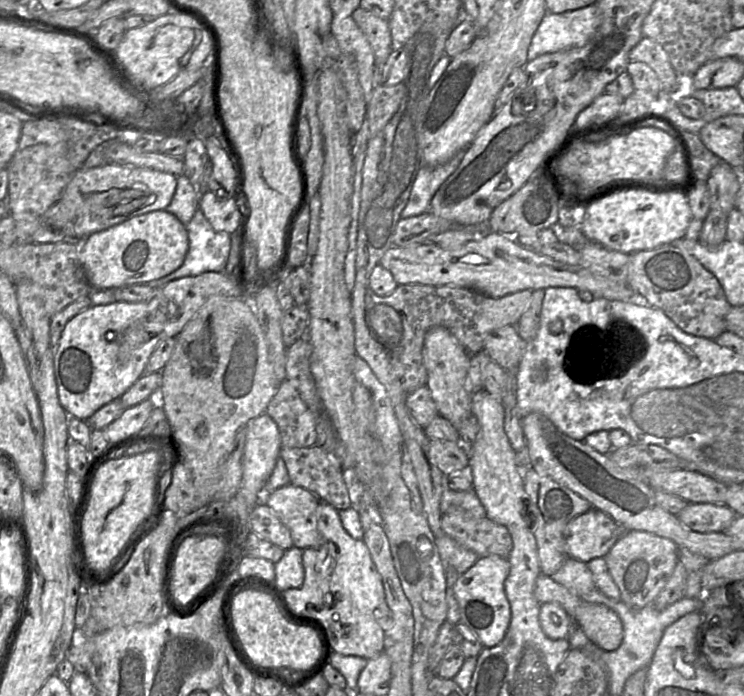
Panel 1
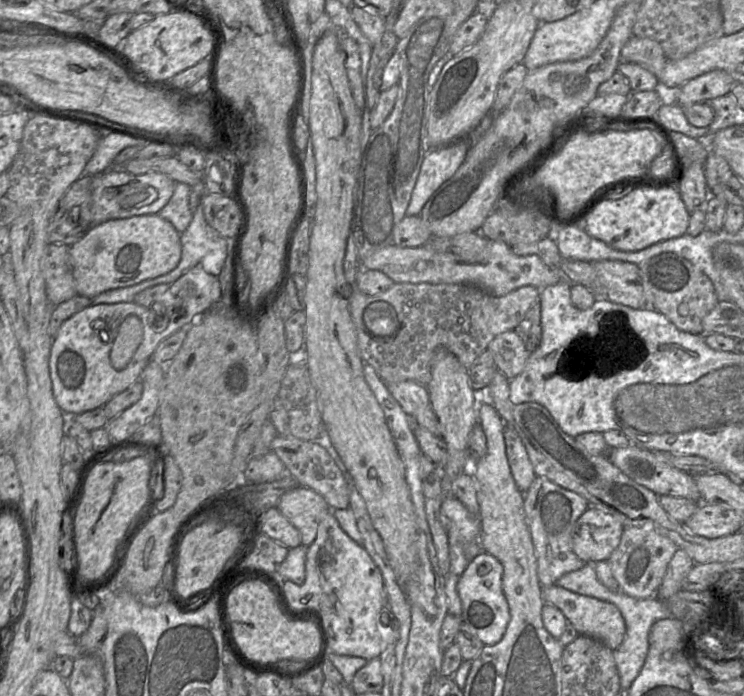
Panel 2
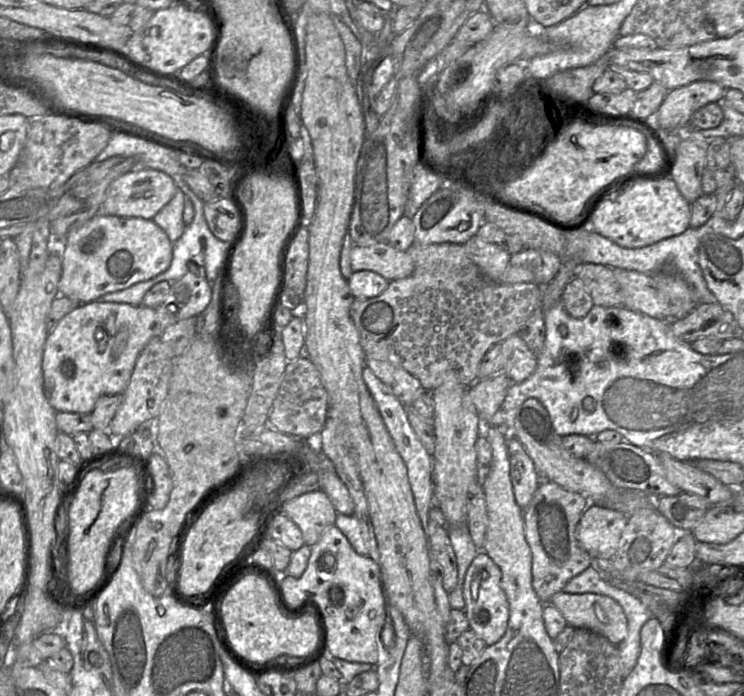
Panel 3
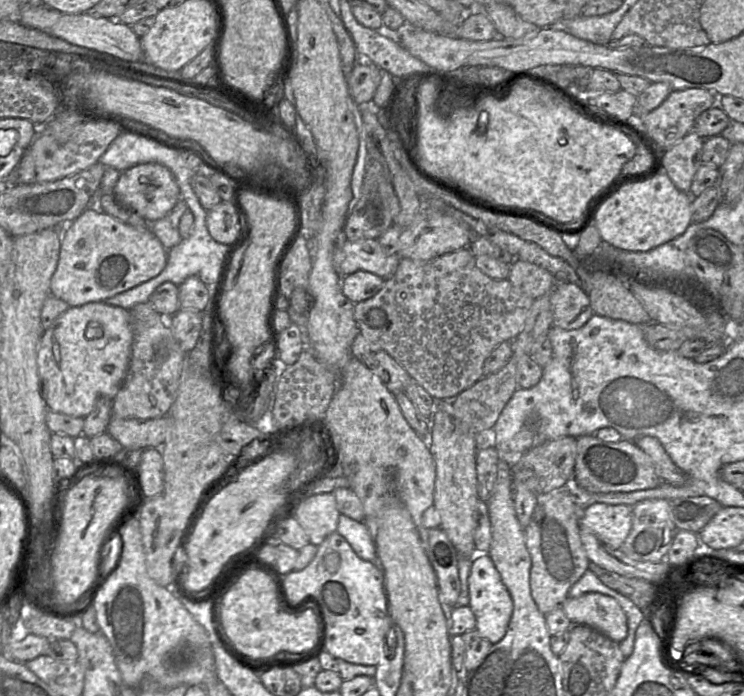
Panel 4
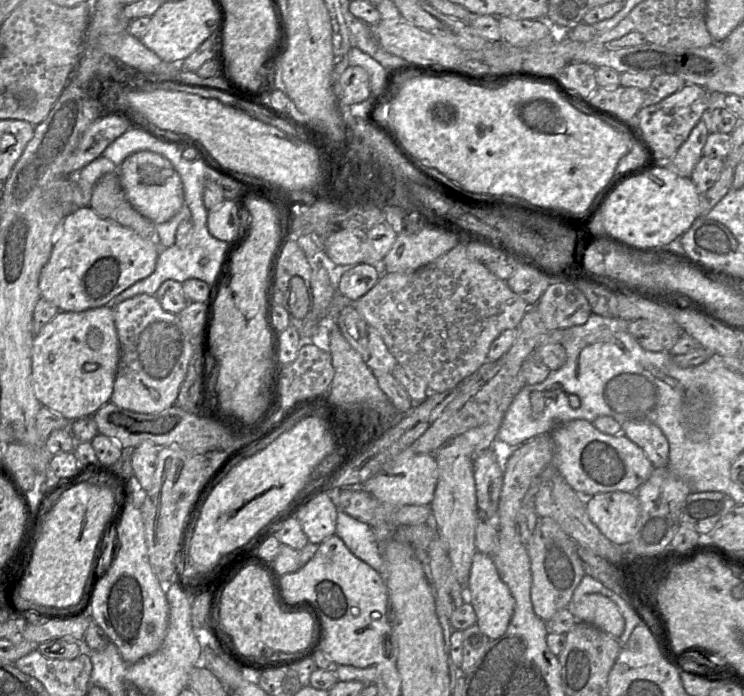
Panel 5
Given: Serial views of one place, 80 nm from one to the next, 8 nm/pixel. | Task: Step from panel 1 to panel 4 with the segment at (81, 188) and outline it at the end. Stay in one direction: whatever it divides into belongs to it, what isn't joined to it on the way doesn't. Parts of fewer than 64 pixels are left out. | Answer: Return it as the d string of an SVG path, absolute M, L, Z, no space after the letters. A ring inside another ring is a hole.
M159 163L137 164L122 171L113 189L115 199L148 222L166 216L180 200L180 189L171 171Z

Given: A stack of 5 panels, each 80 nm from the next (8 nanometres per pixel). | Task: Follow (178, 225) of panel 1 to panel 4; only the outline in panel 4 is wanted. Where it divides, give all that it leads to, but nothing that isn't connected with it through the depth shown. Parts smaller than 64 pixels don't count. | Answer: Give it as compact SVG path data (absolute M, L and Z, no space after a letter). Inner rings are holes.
M86 208L63 229L59 260L50 283L50 295L65 301L70 307L103 302L160 274L167 263L167 252L152 231L139 231L99 208Z

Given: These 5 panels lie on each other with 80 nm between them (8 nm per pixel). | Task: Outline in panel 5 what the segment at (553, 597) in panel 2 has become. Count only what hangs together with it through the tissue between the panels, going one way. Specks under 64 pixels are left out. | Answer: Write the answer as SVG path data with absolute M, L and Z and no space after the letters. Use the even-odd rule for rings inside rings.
M587 594L567 607L577 622L593 624L614 638L619 638L625 628L625 620L618 606L601 594Z

